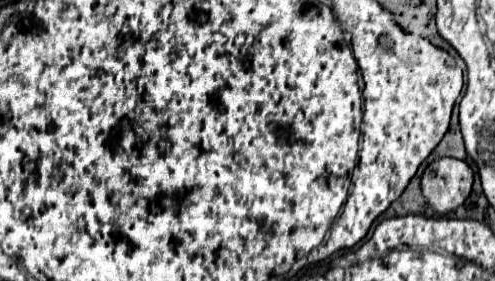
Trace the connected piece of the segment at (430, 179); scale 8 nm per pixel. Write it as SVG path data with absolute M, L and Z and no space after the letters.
M437 158L421 176L421 190L437 214L449 214L463 206L471 194L473 170L465 160Z

